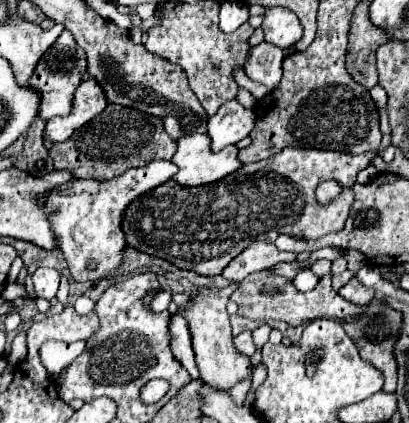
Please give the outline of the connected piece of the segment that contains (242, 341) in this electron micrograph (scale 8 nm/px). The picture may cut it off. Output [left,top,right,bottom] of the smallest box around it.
[236,332,256,354]

